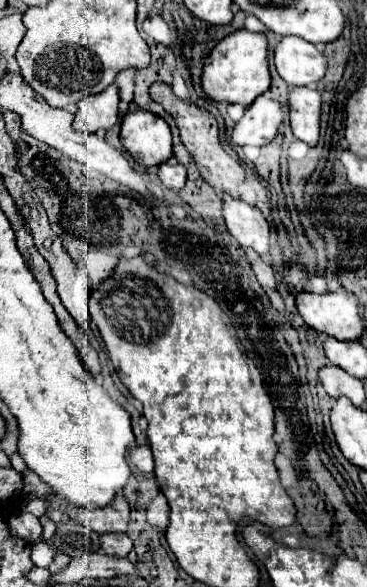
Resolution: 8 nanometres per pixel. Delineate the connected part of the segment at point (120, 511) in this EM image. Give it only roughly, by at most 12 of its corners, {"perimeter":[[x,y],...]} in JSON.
{"perimeter":[[123,495],[101,511],[79,511],[97,533],[125,533],[129,503]]}

